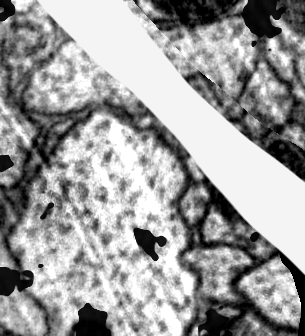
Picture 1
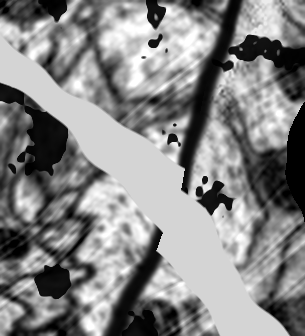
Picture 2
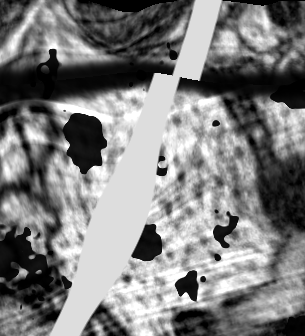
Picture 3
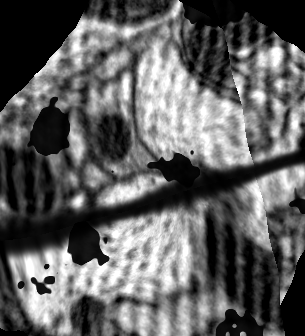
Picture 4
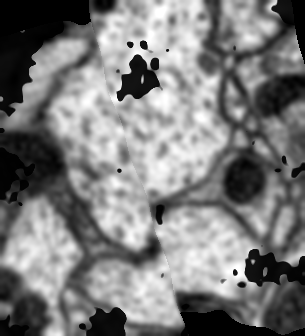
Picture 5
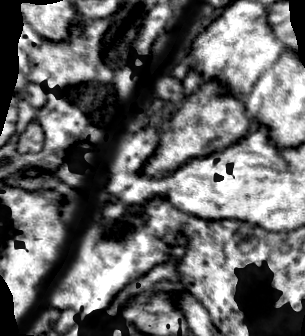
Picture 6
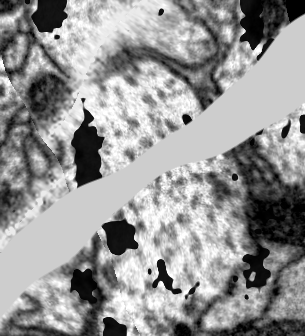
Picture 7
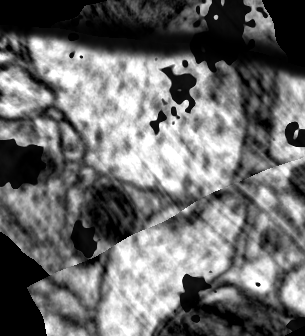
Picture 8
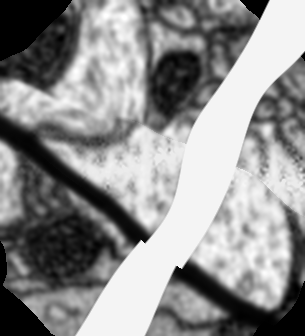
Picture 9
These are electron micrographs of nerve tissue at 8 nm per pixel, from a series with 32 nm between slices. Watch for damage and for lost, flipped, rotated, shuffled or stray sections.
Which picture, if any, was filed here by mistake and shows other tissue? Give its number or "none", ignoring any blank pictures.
6

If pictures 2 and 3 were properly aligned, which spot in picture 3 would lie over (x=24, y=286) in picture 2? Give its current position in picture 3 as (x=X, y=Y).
(x=9, y=211)

